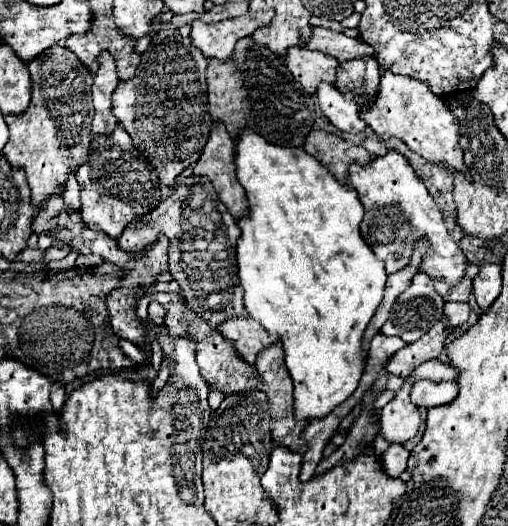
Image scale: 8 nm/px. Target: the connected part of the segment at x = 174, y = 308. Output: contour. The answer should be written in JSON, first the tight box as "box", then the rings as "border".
{"box":[136,293,262,393],"border":[[[158,293],[156,297],[141,297],[137,301],[136,315],[143,321],[148,317],[148,305],[151,301],[156,300],[158,303],[164,305],[166,309],[166,317],[164,317],[164,323],[166,327],[170,329],[170,335],[172,337],[182,337],[182,335],[190,335],[192,339],[198,341],[198,365],[200,365],[200,371],[202,375],[206,377],[206,381],[210,383],[210,387],[218,387],[222,389],[224,393],[238,393],[238,391],[244,391],[244,389],[256,389],[262,384],[262,379],[256,371],[254,365],[246,363],[232,341],[228,341],[218,329],[214,329],[202,315],[198,315],[196,311],[192,311],[176,293]]]}

